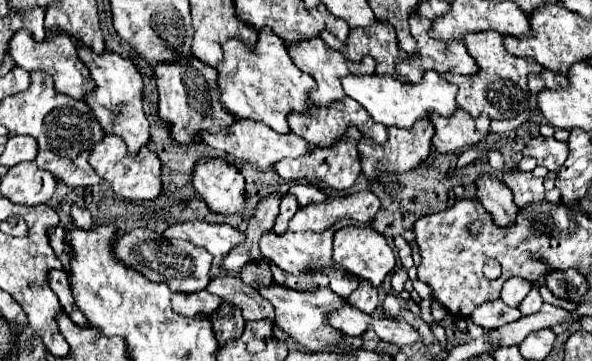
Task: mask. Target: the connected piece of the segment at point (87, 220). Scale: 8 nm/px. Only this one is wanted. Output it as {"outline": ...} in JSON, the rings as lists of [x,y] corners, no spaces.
{"outline":[[[72,209],[72,217],[74,217],[74,223],[76,223],[80,229],[84,229],[84,231],[90,231],[90,229],[94,227],[92,217],[90,217],[86,211],[82,211],[82,209]]]}

